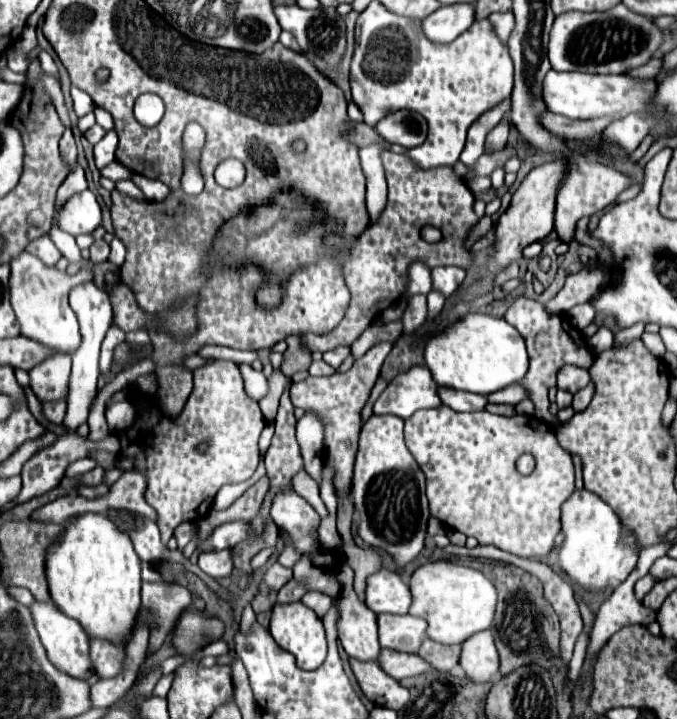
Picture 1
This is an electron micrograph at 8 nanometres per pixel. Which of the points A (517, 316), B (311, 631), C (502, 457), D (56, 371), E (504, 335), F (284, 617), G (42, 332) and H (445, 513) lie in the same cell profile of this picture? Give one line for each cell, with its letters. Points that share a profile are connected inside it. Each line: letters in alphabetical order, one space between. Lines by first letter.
A
B F
C H
D
E
G

